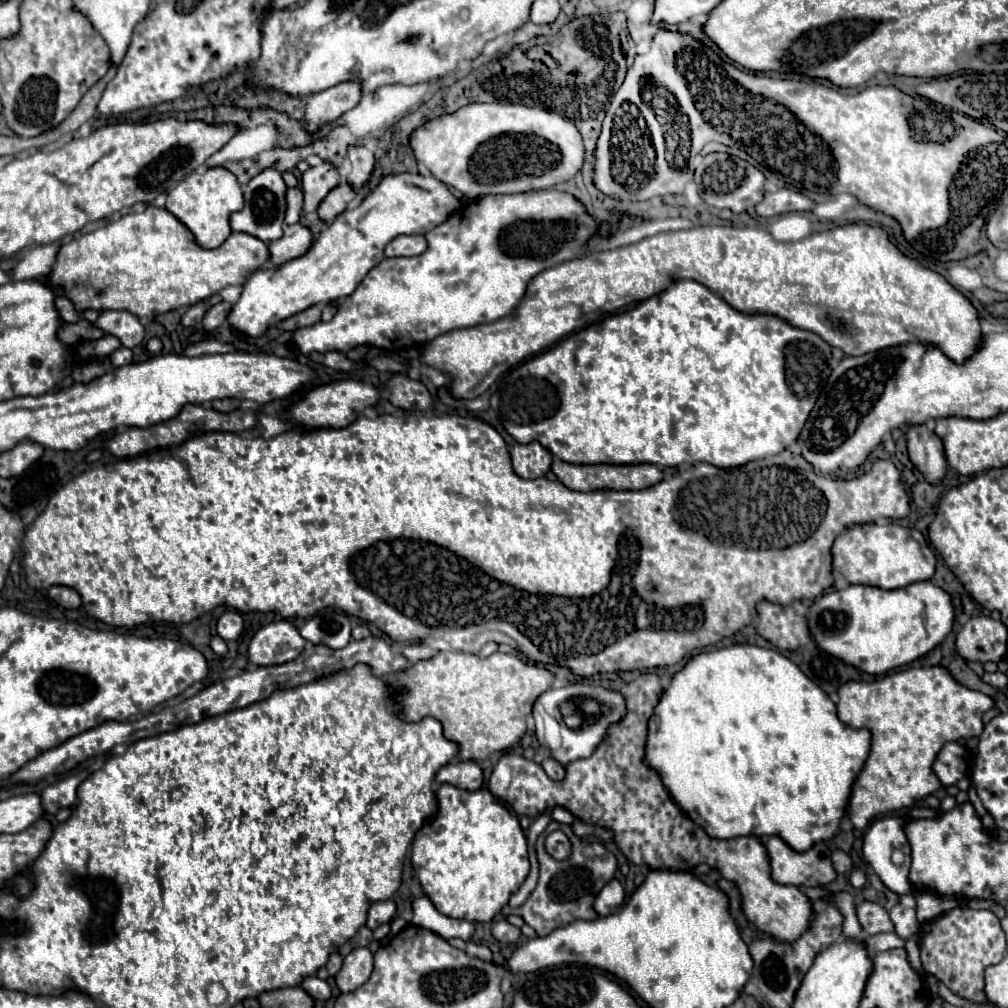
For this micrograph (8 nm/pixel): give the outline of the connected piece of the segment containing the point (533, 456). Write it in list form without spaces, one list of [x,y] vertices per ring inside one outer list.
[[[537,440],[529,444],[513,444],[511,448],[511,464],[515,474],[521,478],[539,478],[545,476],[551,468],[551,452],[543,448]]]

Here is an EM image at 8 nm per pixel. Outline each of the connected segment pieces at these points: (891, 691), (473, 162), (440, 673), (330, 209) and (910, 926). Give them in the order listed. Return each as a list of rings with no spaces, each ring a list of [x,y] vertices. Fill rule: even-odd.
[[[941,666],[931,668],[907,668],[893,674],[885,674],[883,678],[875,682],[847,682],[839,688],[839,704],[837,712],[839,718],[853,726],[853,728],[867,728],[873,734],[871,742],[871,754],[861,770],[861,774],[855,780],[853,794],[849,800],[847,816],[853,822],[855,828],[867,828],[869,822],[875,816],[881,816],[885,812],[895,812],[901,808],[911,806],[913,802],[937,792],[941,788],[941,782],[937,780],[933,772],[933,760],[937,758],[939,750],[945,742],[959,740],[959,738],[973,738],[981,736],[983,732],[983,714],[995,706],[993,698],[969,690],[967,686],[959,684],[949,670]]]
[[[467,104],[449,116],[441,116],[441,120],[429,120],[425,128],[417,128],[417,132],[411,134],[411,144],[419,164],[427,166],[437,180],[459,190],[469,200],[487,194],[517,194],[551,188],[571,180],[585,162],[583,138],[569,118],[541,106],[525,104]]]
[[[439,652],[431,660],[421,660],[413,664],[409,672],[401,672],[401,676],[397,676],[397,680],[389,684],[397,688],[397,700],[403,704],[403,720],[419,722],[425,716],[437,718],[443,724],[445,738],[459,744],[459,754],[465,760],[487,760],[491,754],[505,752],[521,742],[527,732],[525,716],[531,714],[533,702],[551,688],[553,680],[553,672],[531,662],[523,662],[515,654],[493,652],[487,658],[479,658],[477,654],[467,652]]]
[[[347,182],[339,184],[339,186],[337,186],[333,192],[329,192],[329,196],[321,202],[321,206],[319,206],[319,210],[317,210],[317,212],[319,212],[319,218],[321,218],[323,222],[333,222],[335,216],[339,216],[353,198],[355,198],[355,190],[353,190]]]
[[[897,904],[891,912],[889,912],[893,924],[895,924],[895,934],[901,936],[903,940],[909,940],[917,934],[919,930],[919,922],[917,922],[917,916],[915,916],[915,910],[913,908],[905,908],[901,904]]]

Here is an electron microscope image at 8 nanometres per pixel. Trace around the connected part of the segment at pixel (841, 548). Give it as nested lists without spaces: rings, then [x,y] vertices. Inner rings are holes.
[[[855,524],[833,544],[833,568],[851,584],[867,584],[883,590],[903,588],[913,582],[931,580],[937,558],[923,534],[897,524]]]

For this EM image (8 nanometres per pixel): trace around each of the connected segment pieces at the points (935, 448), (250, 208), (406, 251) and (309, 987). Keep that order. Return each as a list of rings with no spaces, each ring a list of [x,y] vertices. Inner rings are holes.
[[[909,424],[905,428],[905,434],[911,462],[923,472],[929,482],[939,482],[947,468],[941,438],[925,424]]]
[[[265,168],[261,170],[257,176],[253,176],[245,186],[243,186],[243,194],[245,194],[245,208],[241,212],[235,212],[231,216],[231,228],[235,232],[247,232],[251,236],[257,236],[265,242],[277,240],[283,236],[283,218],[285,218],[285,210],[287,210],[287,186],[283,182],[281,172],[277,172],[275,168]]]
[[[397,236],[385,248],[387,258],[417,256],[421,252],[425,252],[425,238],[423,236]]]
[[[309,976],[303,980],[303,990],[309,992],[309,996],[313,996],[315,1000],[327,1000],[331,996],[331,988],[325,980],[317,978],[317,976]]]

